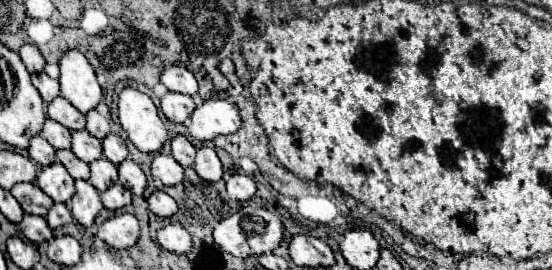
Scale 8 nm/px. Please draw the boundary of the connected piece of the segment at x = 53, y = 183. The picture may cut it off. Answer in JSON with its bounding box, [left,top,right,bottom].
[35,162,75,202]

